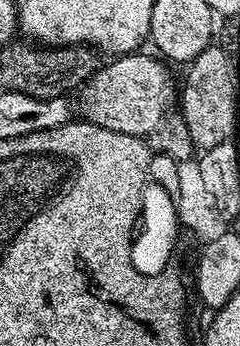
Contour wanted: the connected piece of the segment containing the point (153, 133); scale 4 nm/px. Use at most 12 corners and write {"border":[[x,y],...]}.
{"border":[[145,51],[100,66],[84,116],[144,137],[178,163],[195,146],[166,62]]}

